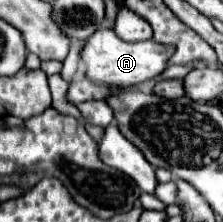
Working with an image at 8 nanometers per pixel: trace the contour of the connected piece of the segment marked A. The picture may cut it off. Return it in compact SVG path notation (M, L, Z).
M98 28L98 32L94 32L94 36L86 40L86 46L82 50L82 62L86 64L86 76L92 82L118 86L118 88L130 88L146 80L156 80L166 70L172 54L174 54L174 46L170 44L160 44L156 40L126 42L126 40L120 40L114 34L114 30Z

